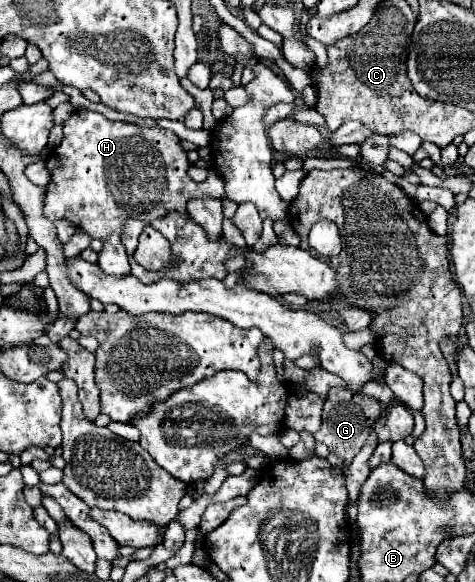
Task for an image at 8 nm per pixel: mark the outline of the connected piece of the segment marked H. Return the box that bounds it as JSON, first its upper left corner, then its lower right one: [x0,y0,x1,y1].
[43,109,225,277]

